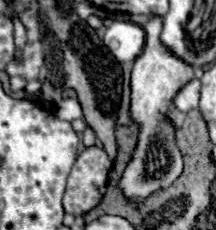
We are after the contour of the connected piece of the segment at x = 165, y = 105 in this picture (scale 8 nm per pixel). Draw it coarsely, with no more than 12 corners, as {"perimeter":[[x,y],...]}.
{"perimeter":[[162,19],[130,79],[138,141],[118,181],[140,203],[182,175],[170,107],[192,67],[160,47]]}

